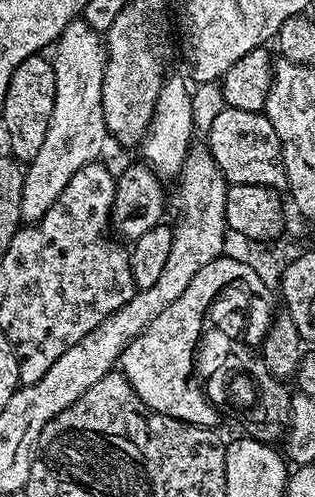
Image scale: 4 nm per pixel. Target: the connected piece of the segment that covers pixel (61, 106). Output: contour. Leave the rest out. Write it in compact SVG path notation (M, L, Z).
M75 20L64 28L64 32L60 32L57 42L53 43L53 50L56 100L52 104L52 116L48 120L48 132L44 136L44 144L40 144L40 152L36 152L36 156L24 170L23 203L20 204L20 212L22 213L22 222L26 224L33 224L41 218L42 214L56 200L56 196L60 196L60 192L64 190L68 180L72 180L72 176L76 176L76 172L80 172L80 168L84 168L89 162L99 161L103 157L102 149L105 148L106 142L108 143L104 124L104 108L102 107L104 68L106 67L106 43L103 35L92 29L87 22Z

